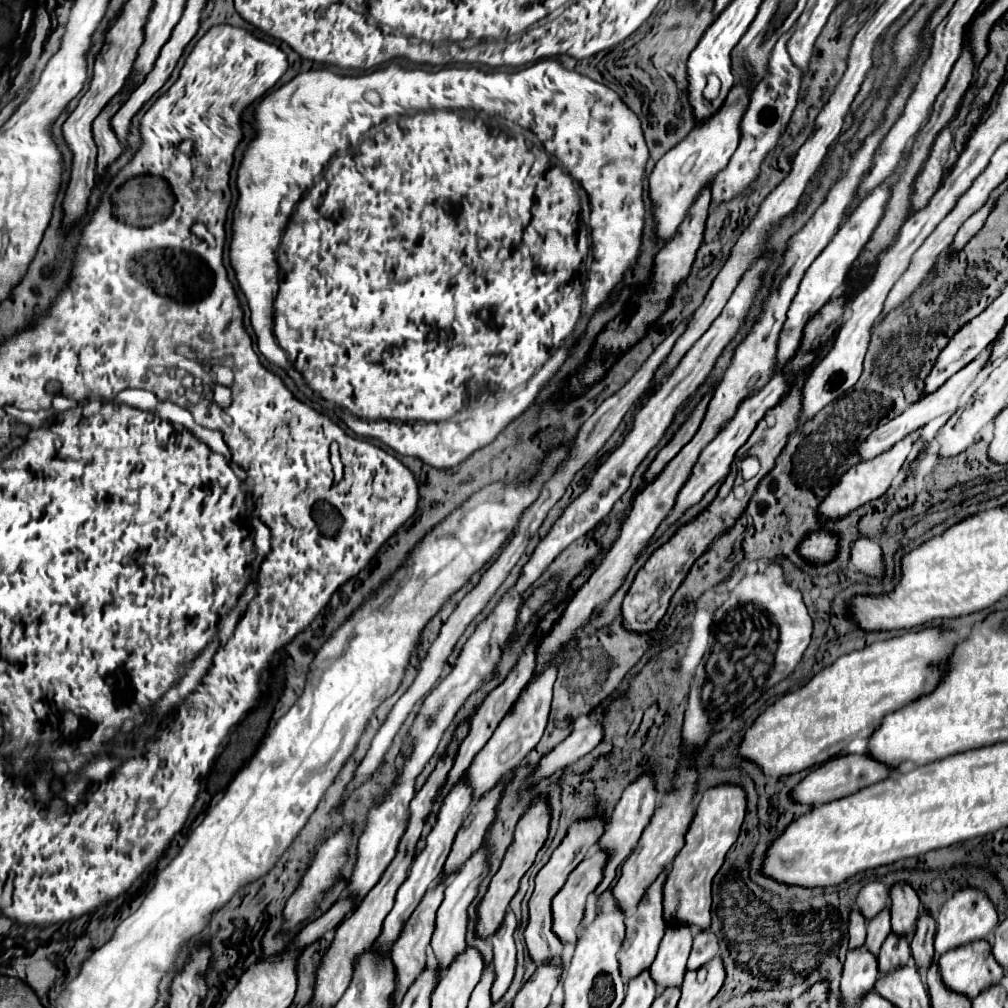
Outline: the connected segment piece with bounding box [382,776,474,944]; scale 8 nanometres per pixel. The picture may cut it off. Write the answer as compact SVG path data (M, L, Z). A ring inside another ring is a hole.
M462 776L460 782L456 782L454 790L450 790L446 794L446 798L442 800L442 806L438 810L438 816L436 816L436 822L432 826L432 830L428 832L428 836L424 838L424 846L420 850L420 854L416 854L414 858L414 864L410 868L410 874L406 878L406 882L400 886L398 894L396 894L396 902L394 902L394 908L392 912L386 916L384 920L384 926L382 926L382 942L392 942L394 944L394 938L398 938L400 930L402 930L402 922L406 922L406 914L410 914L410 910L414 910L414 906L418 906L422 894L428 890L428 886L442 874L442 868L444 868L444 862L450 854L450 848L452 848L452 842L454 842L454 834L458 832L458 826L462 826L464 818L466 818L466 812L472 804L472 786L466 782L466 776Z

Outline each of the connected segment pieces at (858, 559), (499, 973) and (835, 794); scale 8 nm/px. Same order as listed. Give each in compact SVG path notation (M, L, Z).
M862 538L852 546L852 564L858 572L872 576L872 578L884 578L884 554L876 540Z
M512 910L506 912L500 928L492 934L494 944L494 970L496 970L496 982L492 986L492 1000L496 1002L502 998L502 994L508 990L512 978L514 978L514 966L516 966L516 944L514 944L514 930L518 926L518 920Z
M846 754L846 756L838 756L834 760L828 760L826 764L818 766L816 770L812 770L794 790L792 790L792 798L796 802L802 804L810 804L810 806L818 806L818 804L826 804L838 798L844 798L848 794L854 794L858 790L862 790L864 786L876 784L884 778L890 778L892 772L898 772L900 768L892 768L888 764L882 764L878 760L874 760L870 754Z

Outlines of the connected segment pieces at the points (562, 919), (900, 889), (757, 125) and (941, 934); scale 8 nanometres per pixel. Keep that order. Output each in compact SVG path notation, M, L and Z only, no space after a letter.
M596 850L588 858L584 858L568 876L562 890L552 900L552 918L554 918L554 934L562 942L574 942L578 936L578 928L584 914L584 904L590 892L598 888L602 882L602 874L606 868L610 854L606 850Z
M898 882L890 888L892 930L896 934L912 934L920 914L920 900L908 882Z
M795 25L778 40L774 46L774 52L770 56L770 76L758 84L754 90L748 110L742 120L742 140L734 156L730 158L728 166L716 174L712 182L712 200L714 206L720 206L724 202L732 202L734 198L742 196L744 190L758 180L760 176L760 166L766 160L766 156L776 148L780 136L784 134L792 112L798 102L798 90L800 90L800 72L792 66L792 60L786 52L786 40L792 36Z
M966 886L966 888L956 890L952 894L952 898L948 898L944 902L936 922L938 922L938 930L936 930L936 938L934 938L934 948L936 948L936 956L942 956L944 952L948 952L952 948L986 938L988 932L998 924L998 916L996 916L992 900L988 898L988 894L984 890Z

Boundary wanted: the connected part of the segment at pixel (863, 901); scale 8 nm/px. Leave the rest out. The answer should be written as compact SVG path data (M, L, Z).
M868 882L856 896L856 906L866 918L876 916L888 904L888 888L882 882Z

